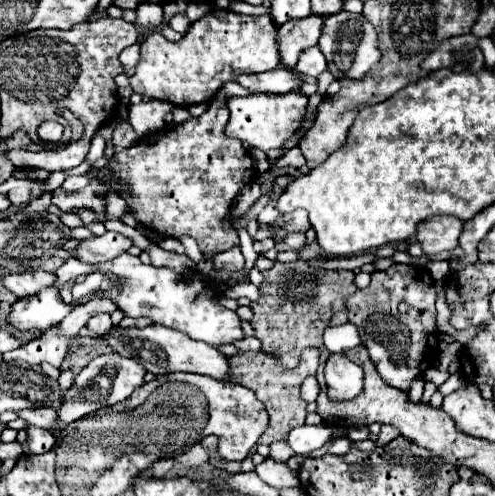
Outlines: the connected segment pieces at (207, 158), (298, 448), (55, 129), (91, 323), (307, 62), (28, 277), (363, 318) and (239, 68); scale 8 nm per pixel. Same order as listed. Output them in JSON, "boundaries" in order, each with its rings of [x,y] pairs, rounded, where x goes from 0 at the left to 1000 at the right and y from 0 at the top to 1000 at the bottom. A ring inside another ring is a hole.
{"boundaries":[[[[428,204],[404,236],[380,240],[360,260],[303,272],[299,280],[307,284],[279,284],[263,300],[251,300],[234,317],[226,317],[218,329],[226,353],[267,373],[263,381],[267,401],[255,425],[267,425],[291,458],[307,462],[319,474],[343,474],[343,478],[384,474],[388,482],[396,482],[404,506],[420,514],[432,514],[481,494],[477,466],[469,462],[469,454],[453,454],[448,442],[461,433],[465,413],[473,397],[481,393],[481,385],[489,381],[489,373],[513,361],[509,321],[489,296],[489,288],[481,280],[461,280],[453,272],[453,248],[461,244],[461,220],[453,220],[453,208],[457,204]]],[[[659,853],[646,857],[614,857],[614,861],[598,861],[586,881],[582,881],[582,897],[590,901],[590,909],[598,917],[618,917],[642,901],[651,901],[663,885],[671,881],[671,861]]],[[[85,244],[77,256],[77,276],[89,290],[111,290],[125,280],[129,256],[113,244]]],[[[210,631],[210,635],[194,635],[194,639],[184,639],[174,655],[178,671],[190,675],[190,679],[206,679],[214,671],[222,671],[226,663],[226,651],[222,651],[222,639]]],[[[626,95],[622,103],[610,103],[610,111],[602,119],[602,131],[598,131],[602,147],[630,151],[630,155],[642,155],[659,139],[663,139],[659,135],[659,115],[651,111],[646,95]]],[[[53,546],[44,554],[40,550],[12,554],[4,567],[32,599],[61,599],[81,591],[89,579],[105,579],[113,567],[113,554],[93,546]]],[[[792,534],[776,546],[752,550],[743,583],[723,583],[703,603],[707,647],[723,659],[731,696],[743,704],[752,732],[768,760],[824,792],[840,760],[857,756],[877,736],[885,716],[885,663],[881,663],[881,591],[877,563],[853,538]],[[816,607],[824,627],[804,631],[804,611]]],[[[428,18],[392,42],[364,83],[339,83],[323,63],[295,63],[283,79],[283,127],[259,167],[271,188],[303,200],[384,216],[424,204],[457,163],[477,163],[485,147],[533,147],[558,139],[566,103],[558,50],[545,34],[501,34],[469,22]]]]}

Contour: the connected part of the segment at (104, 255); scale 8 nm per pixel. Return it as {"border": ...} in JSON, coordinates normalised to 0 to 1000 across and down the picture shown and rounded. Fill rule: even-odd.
{"border":[[[214,466],[202,478],[182,478],[174,482],[158,506],[158,522],[170,530],[202,530],[202,526],[222,526],[246,510],[255,510],[267,498],[267,482],[242,474],[242,470],[226,470]]]}

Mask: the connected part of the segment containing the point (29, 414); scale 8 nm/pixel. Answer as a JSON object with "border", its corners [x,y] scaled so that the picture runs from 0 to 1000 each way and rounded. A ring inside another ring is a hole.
{"border":[[[53,825],[53,829],[40,829],[36,833],[48,849],[73,857],[73,861],[85,861],[85,865],[97,865],[97,869],[113,869],[113,853],[117,853],[117,837],[109,825]]]}

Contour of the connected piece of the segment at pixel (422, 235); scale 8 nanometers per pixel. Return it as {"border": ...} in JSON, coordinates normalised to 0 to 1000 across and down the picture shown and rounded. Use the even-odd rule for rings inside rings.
{"border":[[[889,433],[889,442],[865,442],[865,450],[848,450],[840,482],[861,514],[881,514],[925,498],[925,478],[933,474],[933,462],[937,450],[929,442]]]}

